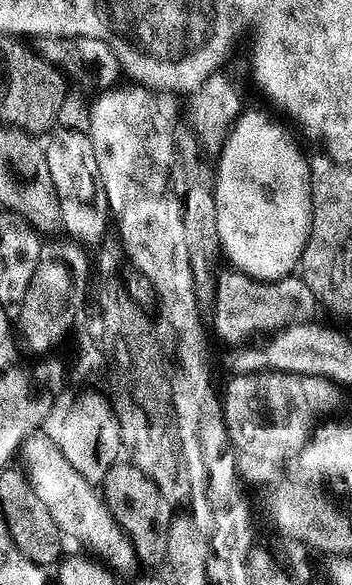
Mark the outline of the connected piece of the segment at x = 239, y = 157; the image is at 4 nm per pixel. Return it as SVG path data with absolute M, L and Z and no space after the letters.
M244 111L235 119L231 132L227 135L227 140L223 145L223 152L217 159L217 165L219 165L219 171L215 174L213 189L215 191L215 203L217 204L217 236L219 237L222 257L226 261L228 258L231 261L230 265L238 270L240 274L247 274L248 277L254 278L257 282L277 282L280 279L294 275L311 227L311 167L308 159L306 157L303 159L298 144L293 139L287 138L286 132L267 115Z

